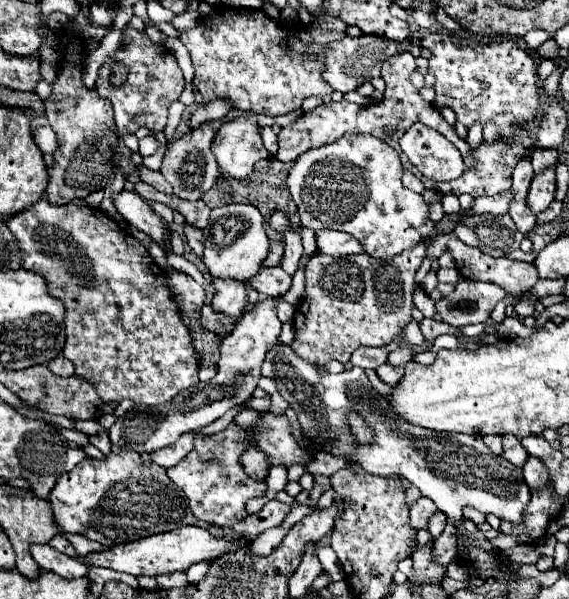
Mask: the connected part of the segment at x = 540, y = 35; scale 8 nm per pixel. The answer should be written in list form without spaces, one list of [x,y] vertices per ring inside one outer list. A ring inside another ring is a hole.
[[[529,31],[529,33],[523,37],[525,47],[527,47],[529,51],[537,49],[537,47],[543,45],[547,39],[549,39],[549,33],[547,33],[547,31]]]

